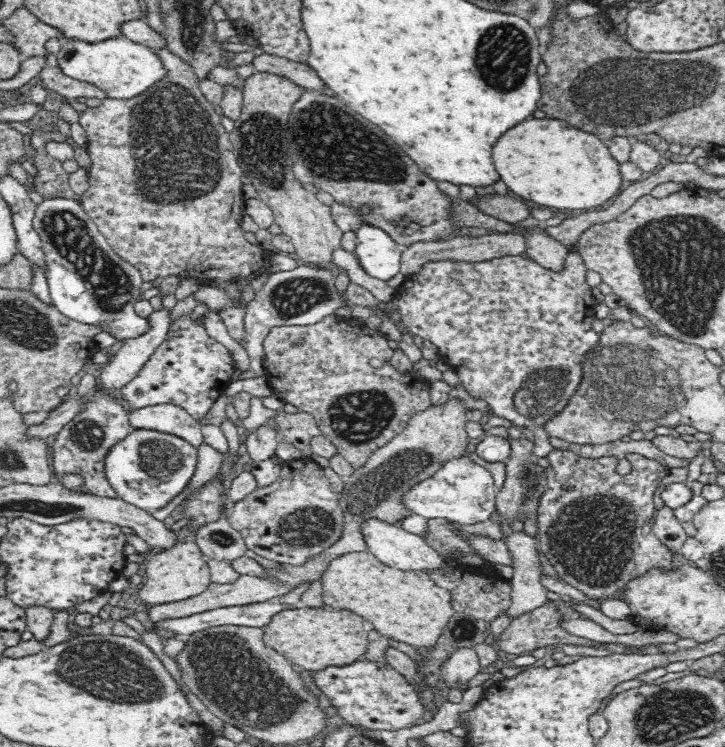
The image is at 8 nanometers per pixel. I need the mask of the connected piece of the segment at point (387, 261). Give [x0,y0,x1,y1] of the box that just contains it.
[355,224,403,280]

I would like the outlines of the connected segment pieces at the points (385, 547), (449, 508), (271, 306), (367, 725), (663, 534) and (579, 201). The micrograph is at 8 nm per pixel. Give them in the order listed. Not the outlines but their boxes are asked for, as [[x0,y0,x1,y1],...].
[[362,518,450,573],[402,456,499,525],[241,266,373,380],[310,659,426,731],[652,506,689,552],[492,118,620,210]]

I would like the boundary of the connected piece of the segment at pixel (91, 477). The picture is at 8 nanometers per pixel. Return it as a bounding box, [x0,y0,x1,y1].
[51,374,132,499]

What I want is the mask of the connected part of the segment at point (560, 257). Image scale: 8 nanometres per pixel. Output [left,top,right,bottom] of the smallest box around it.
[523,224,571,272]

